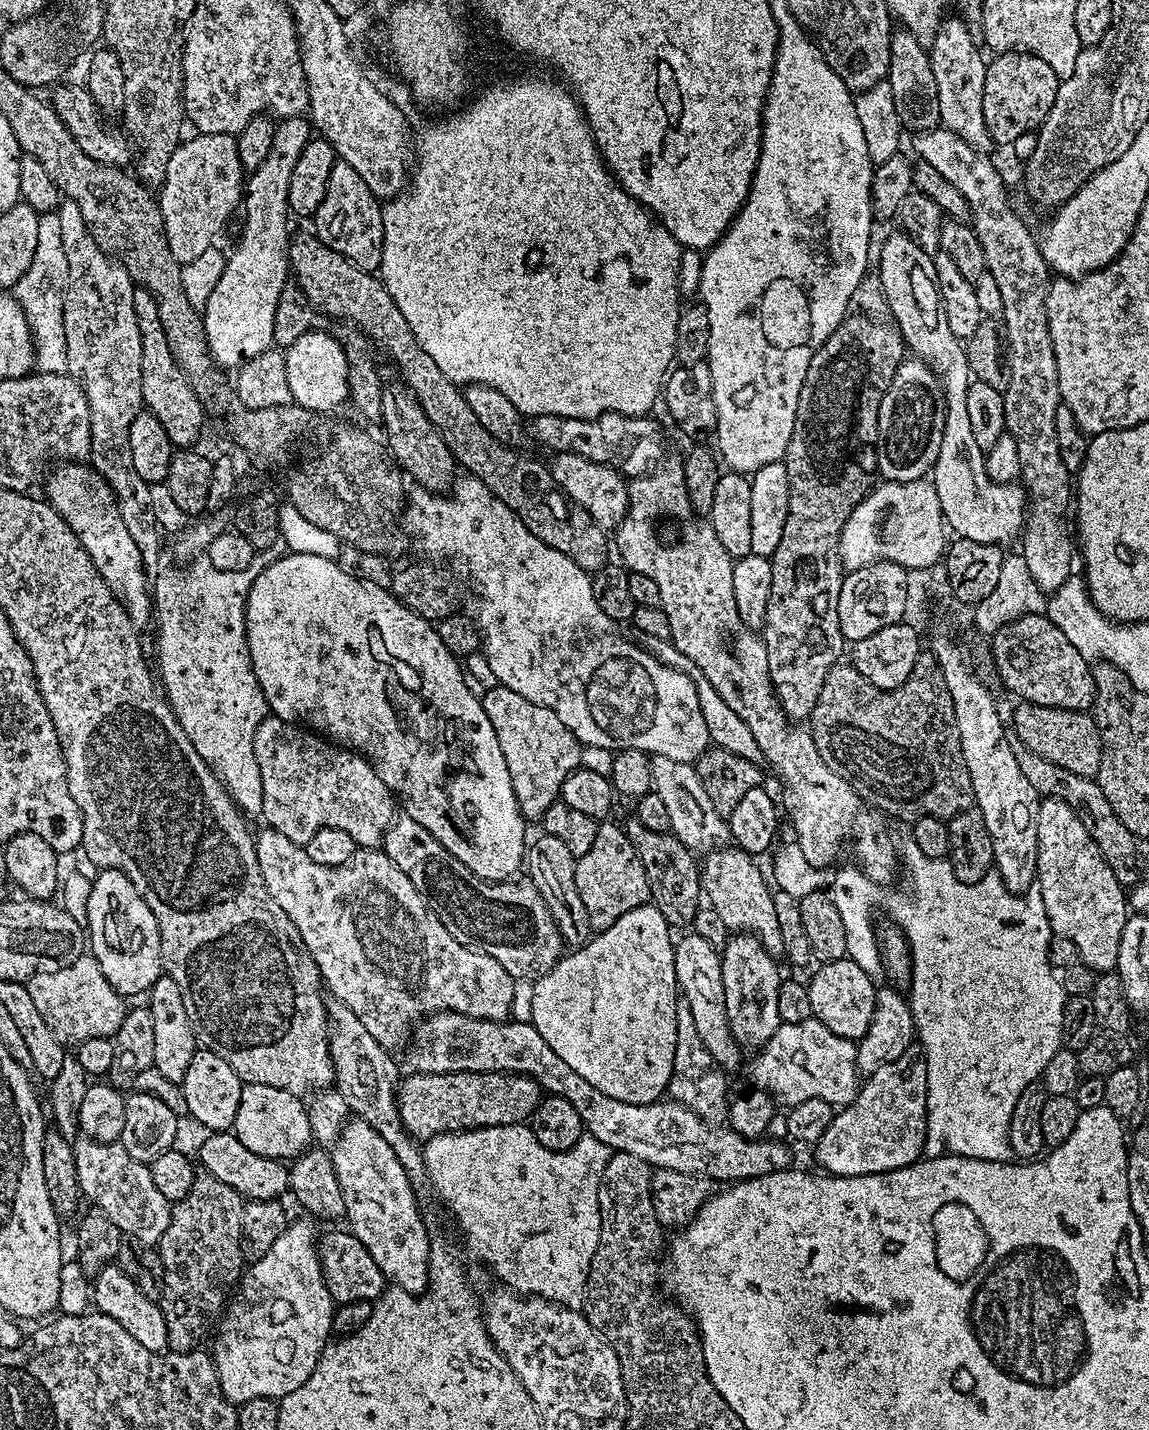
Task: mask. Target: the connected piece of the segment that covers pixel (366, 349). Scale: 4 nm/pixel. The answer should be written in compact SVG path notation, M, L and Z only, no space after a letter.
M295 282L285 283L282 294L278 294L278 310L274 310L274 338L273 345L290 345L299 336L307 332L325 332L330 334L342 346L342 354L346 354L346 362L350 370L348 379L348 395L351 407L356 407L362 415L373 422L379 421L380 407L382 406L382 375L376 369L376 360L372 357L374 345L367 334L347 320L338 320L320 312L306 298L299 284Z

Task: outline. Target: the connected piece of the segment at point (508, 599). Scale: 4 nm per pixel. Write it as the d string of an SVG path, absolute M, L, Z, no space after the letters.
M467 474L461 475L461 477L461 480L459 477L453 483L447 494L428 492L419 486L413 487L413 492L411 489L406 496L406 507L402 512L402 528L409 537L416 536L422 551L429 552L432 556L449 556L452 560L460 559L461 566L468 571L468 576L472 579L472 588L476 591L477 598L480 599L476 604L474 623L480 629L482 653L494 672L497 685L514 690L514 694L522 694L522 698L529 699L535 705L546 706L546 710L554 710L554 714L558 714L558 718L562 718L562 726L566 726L566 730L570 730L570 734L574 734L574 738L580 741L581 745L600 746L611 750L633 748L647 752L651 757L665 756L674 758L674 762L686 762L687 764L699 760L708 751L710 741L694 682L686 674L664 665L658 658L650 655L646 649L629 639L627 635L624 637L612 632L618 628L617 621L606 618L606 614L602 614L598 602L594 602L592 576L582 571L573 560L566 558L566 554L562 554L558 550L546 546L546 542L534 538L534 534L530 534L530 530L526 530L526 526L517 518L514 510L510 510L510 506L506 506L506 502L497 498L478 478Z

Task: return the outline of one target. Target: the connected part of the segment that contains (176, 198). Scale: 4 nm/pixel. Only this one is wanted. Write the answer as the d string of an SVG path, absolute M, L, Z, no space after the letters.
M205 132L193 137L176 145L166 166L166 178L158 188L166 242L170 242L170 254L182 266L194 262L194 258L217 243L216 235L223 230L232 211L241 207L246 183L236 136Z

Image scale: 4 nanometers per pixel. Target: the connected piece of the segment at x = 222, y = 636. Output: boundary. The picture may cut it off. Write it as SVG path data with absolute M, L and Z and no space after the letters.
M258 554L246 570L218 570L208 559L196 558L185 572L161 566L154 573L154 620L160 623L160 637L156 640L160 647L159 681L194 750L220 777L236 807L248 818L262 813L262 774L258 770L258 758L254 758L254 734L269 711L250 662L246 608L250 586L254 586L254 578L258 578L265 563L265 557Z

